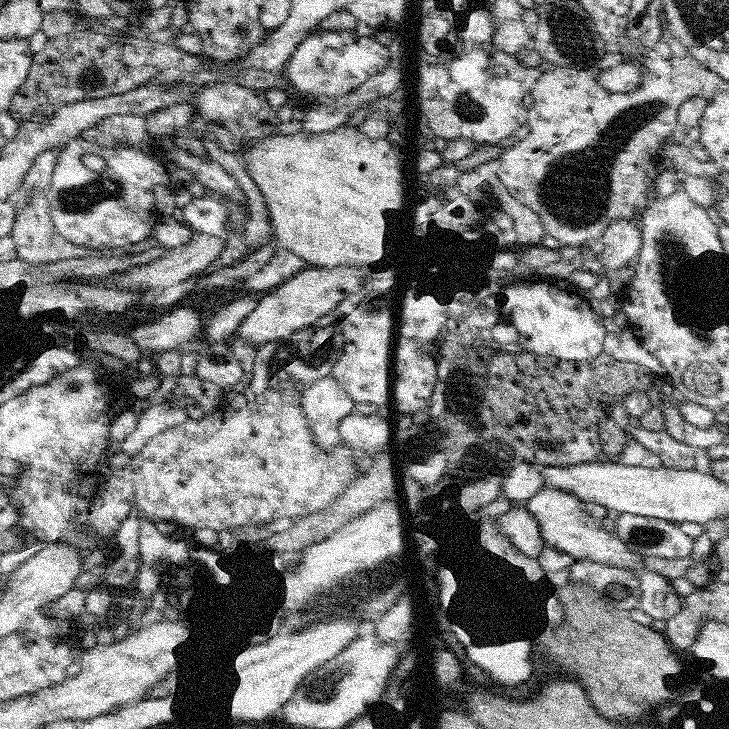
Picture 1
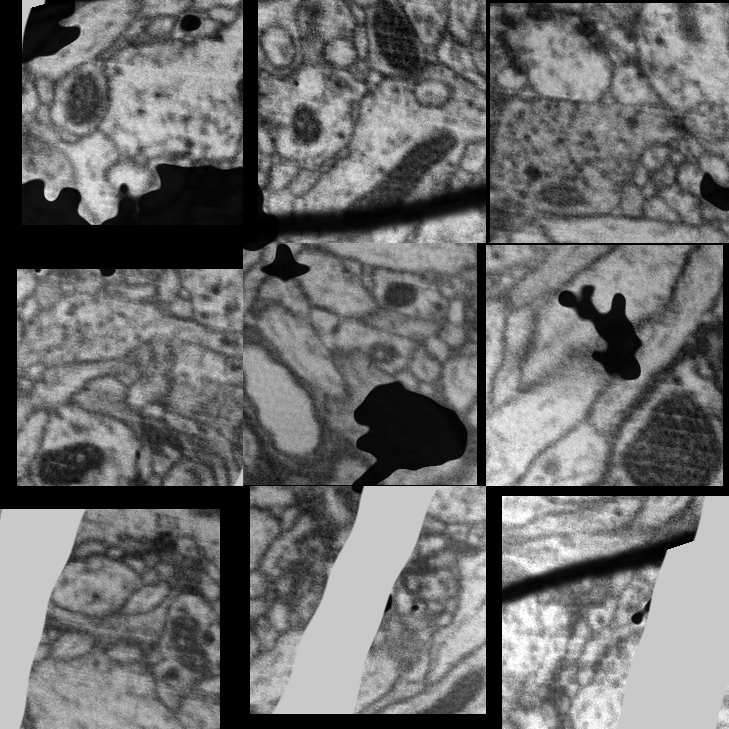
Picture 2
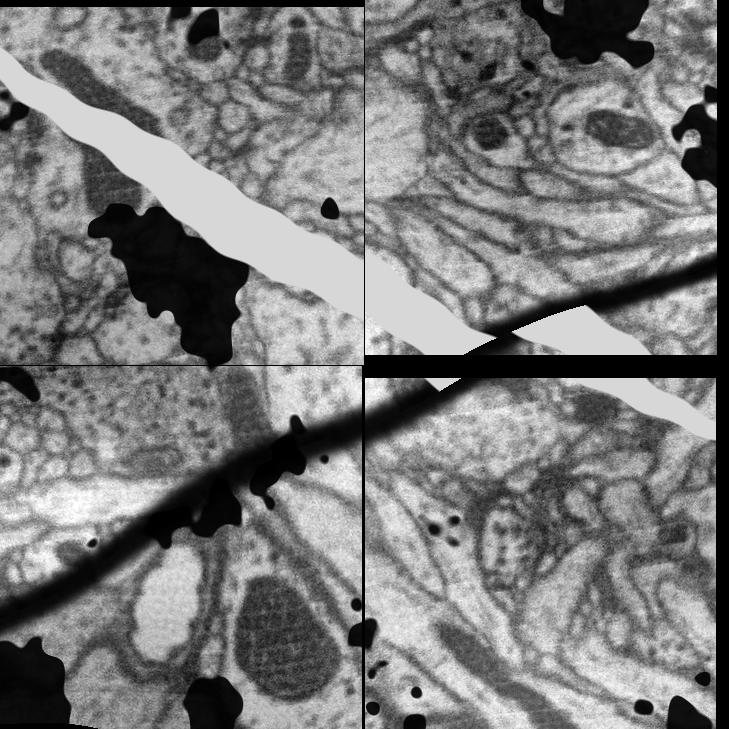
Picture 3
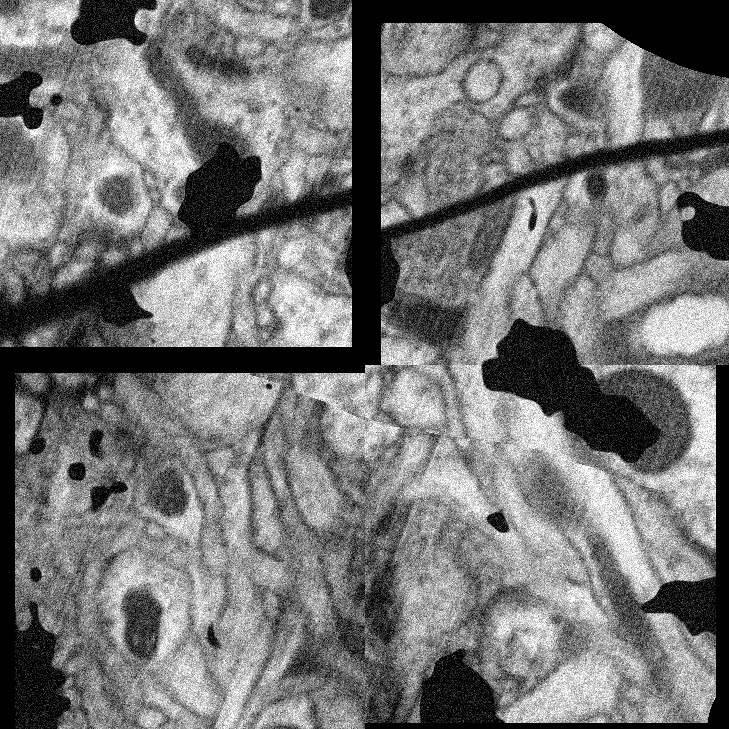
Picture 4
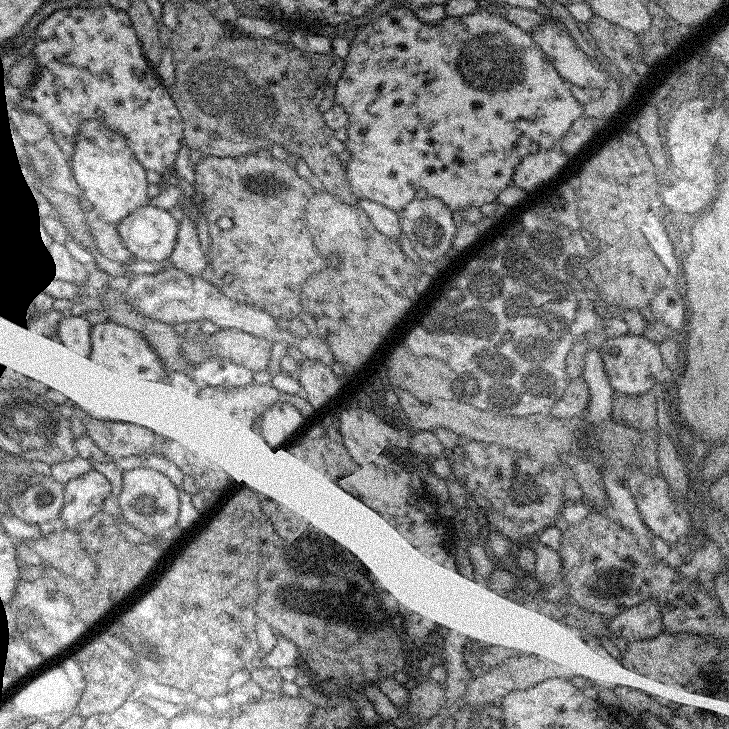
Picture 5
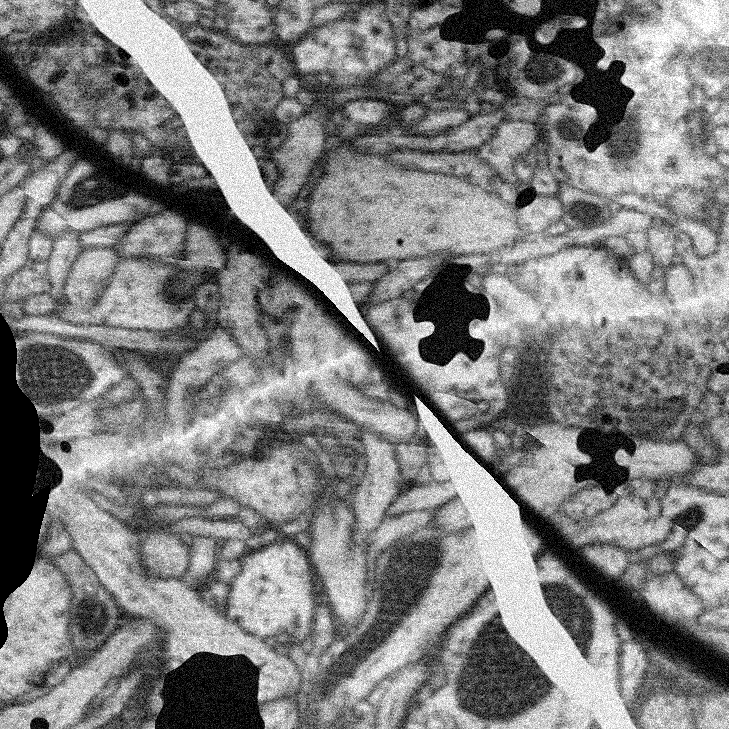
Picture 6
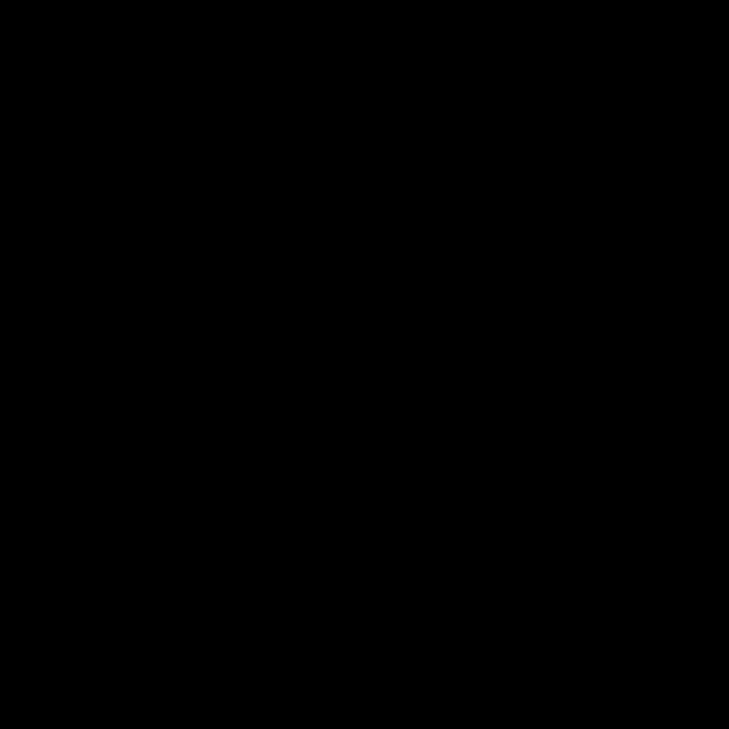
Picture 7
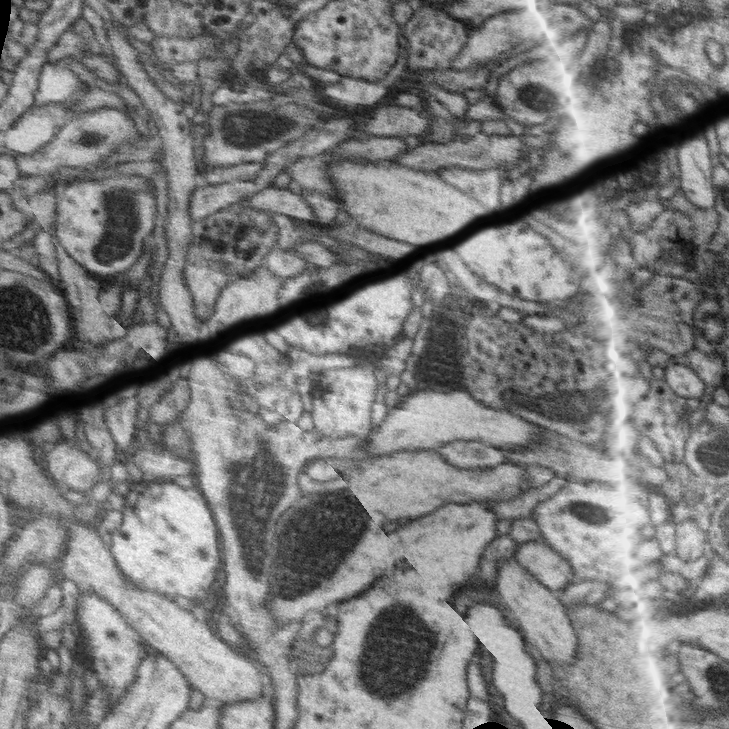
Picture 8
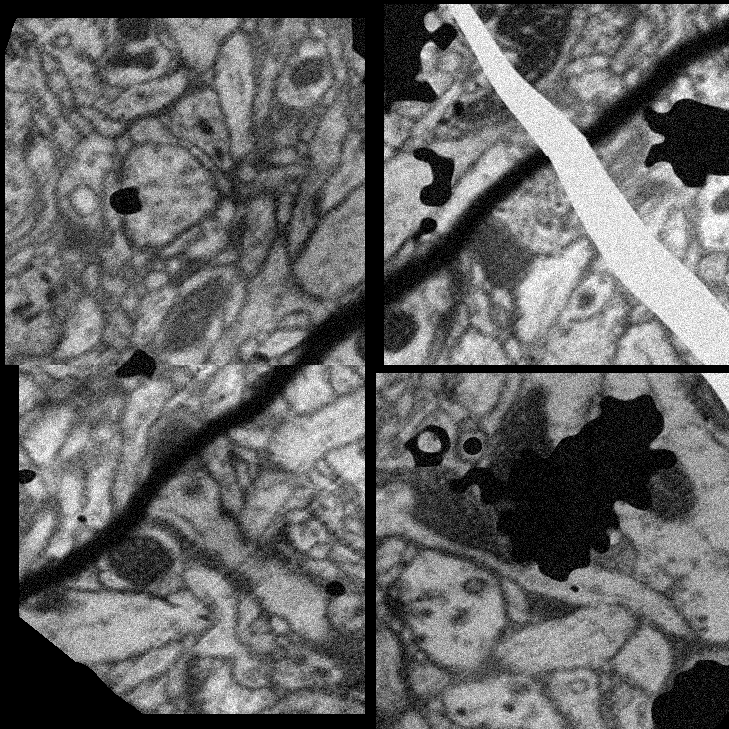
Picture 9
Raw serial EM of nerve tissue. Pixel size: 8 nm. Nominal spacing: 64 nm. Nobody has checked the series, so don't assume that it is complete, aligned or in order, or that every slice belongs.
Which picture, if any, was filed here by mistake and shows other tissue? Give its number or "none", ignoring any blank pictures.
5

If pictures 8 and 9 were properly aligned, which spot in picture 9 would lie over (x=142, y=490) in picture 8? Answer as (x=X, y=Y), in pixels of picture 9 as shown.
(x=396, y=595)

